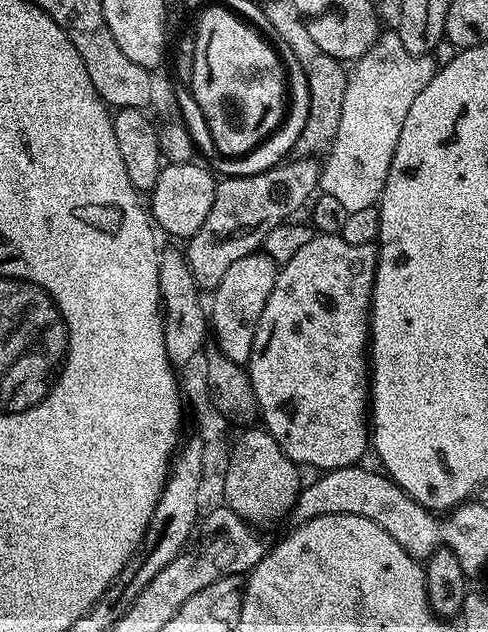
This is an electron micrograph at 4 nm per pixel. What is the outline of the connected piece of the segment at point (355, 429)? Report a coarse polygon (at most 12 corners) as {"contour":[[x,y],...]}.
{"contour":[[315,234],[278,270],[248,375],[293,464],[368,427],[378,249]]}

